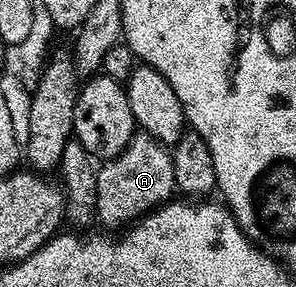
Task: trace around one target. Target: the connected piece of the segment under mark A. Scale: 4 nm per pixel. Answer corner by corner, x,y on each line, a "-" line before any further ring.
134,134
132,141
114,159
104,160
97,168
96,222
101,222
105,229
132,225
150,211
157,210
162,203
170,202
176,191
170,148
147,134

